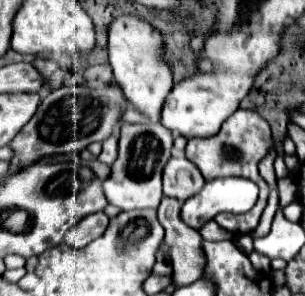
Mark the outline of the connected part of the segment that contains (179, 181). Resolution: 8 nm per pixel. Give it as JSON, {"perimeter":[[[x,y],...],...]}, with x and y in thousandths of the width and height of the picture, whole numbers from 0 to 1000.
{"perimeter":[[[557,530],[531,584],[531,618],[544,666],[610,679],[662,639],[669,598],[656,591],[649,564],[610,530]]]}

